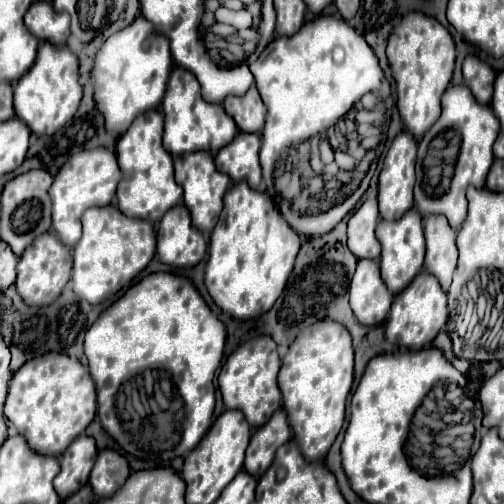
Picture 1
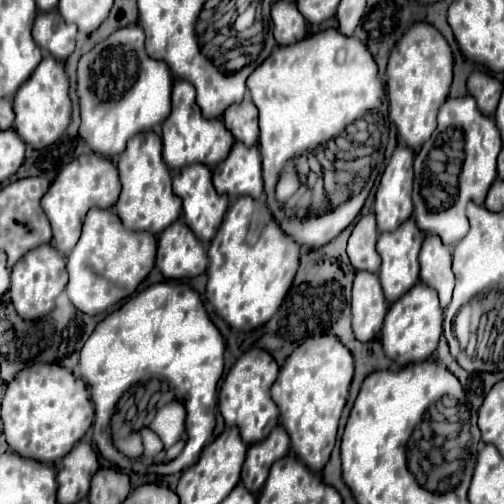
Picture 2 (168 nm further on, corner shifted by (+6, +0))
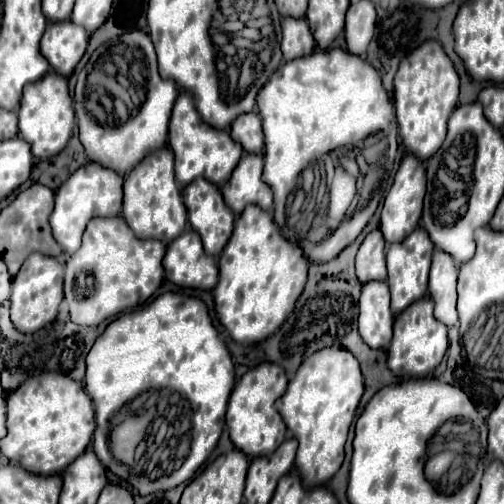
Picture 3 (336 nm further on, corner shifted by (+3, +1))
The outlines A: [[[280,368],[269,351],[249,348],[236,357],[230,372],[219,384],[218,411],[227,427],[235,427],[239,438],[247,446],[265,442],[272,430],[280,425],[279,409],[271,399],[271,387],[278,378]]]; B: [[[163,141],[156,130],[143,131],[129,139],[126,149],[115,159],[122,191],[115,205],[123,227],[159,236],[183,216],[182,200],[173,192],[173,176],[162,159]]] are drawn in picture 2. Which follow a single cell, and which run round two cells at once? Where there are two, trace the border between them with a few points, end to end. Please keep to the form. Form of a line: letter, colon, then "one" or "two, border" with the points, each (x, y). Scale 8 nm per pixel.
A: one
B: one

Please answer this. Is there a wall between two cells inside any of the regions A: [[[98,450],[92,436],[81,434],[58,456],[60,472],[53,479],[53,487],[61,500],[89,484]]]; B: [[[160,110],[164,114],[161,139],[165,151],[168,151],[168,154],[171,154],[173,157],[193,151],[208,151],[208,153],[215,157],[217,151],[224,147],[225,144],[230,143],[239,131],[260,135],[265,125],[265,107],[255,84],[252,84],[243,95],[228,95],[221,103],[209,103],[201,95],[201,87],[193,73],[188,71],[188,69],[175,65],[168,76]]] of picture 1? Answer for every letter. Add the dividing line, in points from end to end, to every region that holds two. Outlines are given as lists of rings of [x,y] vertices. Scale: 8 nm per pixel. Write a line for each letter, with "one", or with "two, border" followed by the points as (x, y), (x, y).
A: one
B: two, border (222, 102), (221, 105), (239, 130)

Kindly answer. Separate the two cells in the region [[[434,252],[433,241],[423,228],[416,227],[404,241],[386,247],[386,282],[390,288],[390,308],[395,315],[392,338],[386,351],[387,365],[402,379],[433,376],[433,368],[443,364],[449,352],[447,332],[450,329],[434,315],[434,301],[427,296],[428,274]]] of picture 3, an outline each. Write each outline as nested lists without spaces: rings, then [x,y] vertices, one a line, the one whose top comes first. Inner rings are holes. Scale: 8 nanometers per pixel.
[[[416,227],[413,233],[404,238],[404,241],[386,247],[386,282],[390,288],[390,308],[394,315],[399,315],[402,310],[408,309],[415,301],[427,296],[428,274],[434,252],[433,241],[423,228]]]
[[[424,297],[415,301],[406,310],[395,316],[392,327],[392,338],[386,351],[387,365],[394,374],[402,379],[426,378],[433,376],[433,368],[441,362],[443,364],[449,352],[447,332],[450,329],[443,322],[437,321],[434,315],[434,301],[431,297]]]

